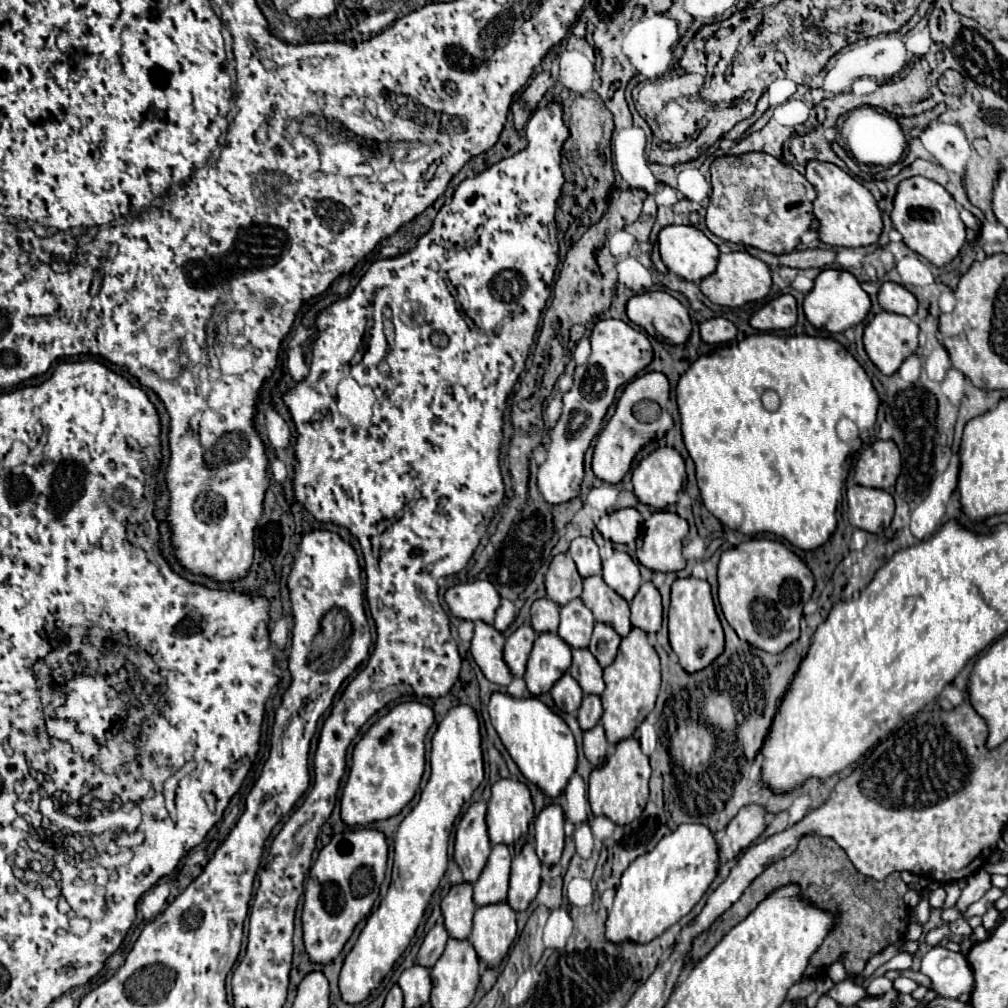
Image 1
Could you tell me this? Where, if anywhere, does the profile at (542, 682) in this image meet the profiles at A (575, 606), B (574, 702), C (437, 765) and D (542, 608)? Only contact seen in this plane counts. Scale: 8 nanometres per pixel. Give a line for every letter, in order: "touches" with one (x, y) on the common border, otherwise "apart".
A: touches (564, 640)
B: touches (558, 679)
C: apart
D: touches (548, 631)

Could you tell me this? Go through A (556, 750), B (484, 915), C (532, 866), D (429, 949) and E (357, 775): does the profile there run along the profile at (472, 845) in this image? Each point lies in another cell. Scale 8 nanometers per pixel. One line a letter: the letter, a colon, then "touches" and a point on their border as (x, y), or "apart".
A: apart
B: apart
C: apart
D: apart
E: apart

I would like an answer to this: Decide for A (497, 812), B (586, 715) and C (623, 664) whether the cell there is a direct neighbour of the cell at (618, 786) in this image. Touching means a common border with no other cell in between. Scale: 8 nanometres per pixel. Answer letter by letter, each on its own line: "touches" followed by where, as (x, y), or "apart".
A: apart
B: apart
C: touches (623, 739)

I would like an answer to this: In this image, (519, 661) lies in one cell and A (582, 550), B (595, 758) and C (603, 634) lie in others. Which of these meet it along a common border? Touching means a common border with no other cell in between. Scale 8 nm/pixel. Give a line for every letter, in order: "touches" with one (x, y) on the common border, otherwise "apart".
A: apart
B: apart
C: apart

